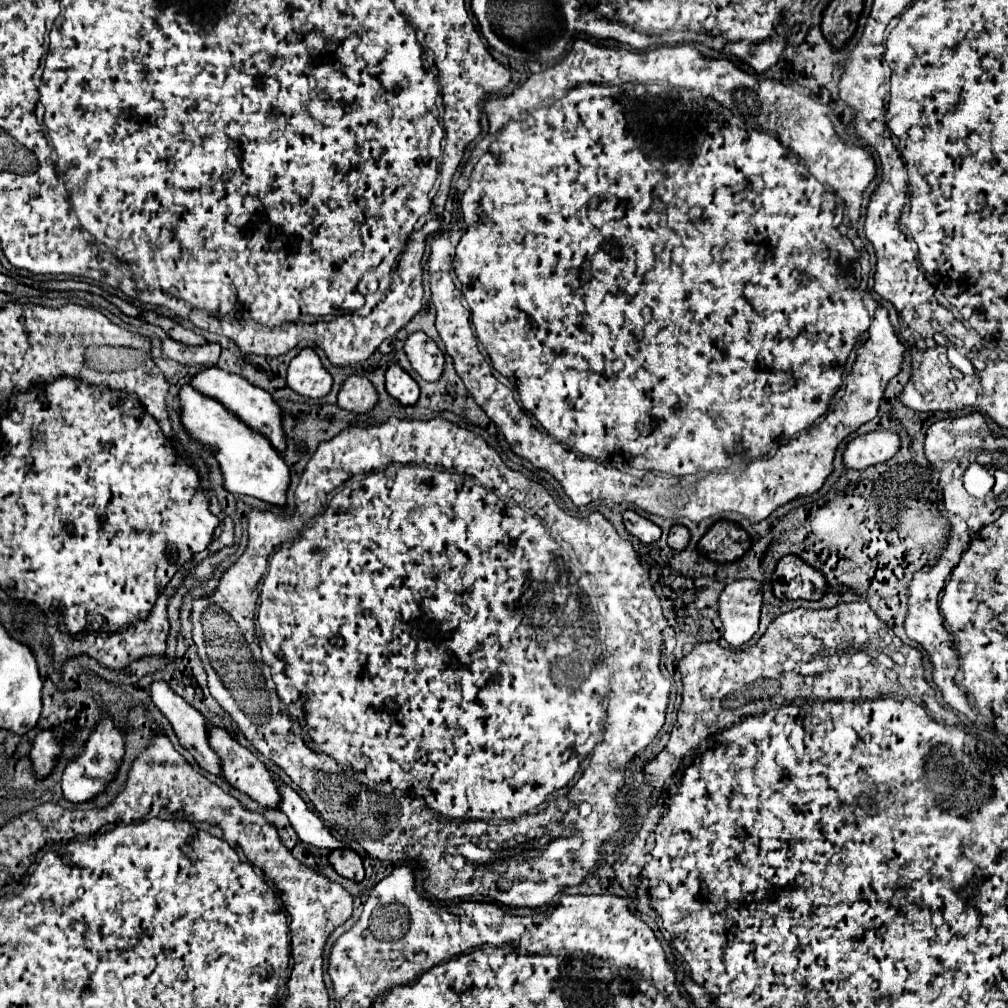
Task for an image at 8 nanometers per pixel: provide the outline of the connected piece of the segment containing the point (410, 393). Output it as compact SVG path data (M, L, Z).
M392 364L392 366L386 370L386 390L388 390L388 394L390 394L392 398L396 398L396 400L398 400L400 404L404 404L404 406L416 404L418 394L420 394L416 380L414 380L410 374L406 374L406 372L404 372L400 366L396 366L396 364Z

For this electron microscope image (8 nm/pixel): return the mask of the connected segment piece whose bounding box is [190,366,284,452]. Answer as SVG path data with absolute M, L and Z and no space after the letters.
M218 366L202 368L198 374L192 376L190 386L192 386L194 390L198 390L200 394L210 396L210 398L218 400L220 404L224 404L224 408L230 410L234 416L238 416L244 424L248 424L248 428L252 428L252 430L256 430L258 434L262 434L264 438L268 438L270 444L272 444L276 450L280 450L280 452L284 450L284 436L282 436L282 424L280 424L280 408L278 408L278 404L272 400L272 396L270 396L266 390L256 388L256 386L252 386L248 380L244 380L242 376L224 372L224 370L218 368Z

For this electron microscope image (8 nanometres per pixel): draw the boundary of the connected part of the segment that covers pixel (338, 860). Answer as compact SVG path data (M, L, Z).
M338 848L338 850L332 850L330 856L328 856L330 864L334 866L334 870L352 880L352 882L362 882L364 880L364 866L362 866L362 858L350 850L350 848Z

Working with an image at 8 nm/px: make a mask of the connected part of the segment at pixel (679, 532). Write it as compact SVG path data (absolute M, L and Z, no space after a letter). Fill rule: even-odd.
M676 524L676 526L670 528L670 534L668 534L668 546L670 546L672 550L676 550L676 552L684 550L686 544L688 544L688 540L690 540L690 532L688 532L686 526Z

